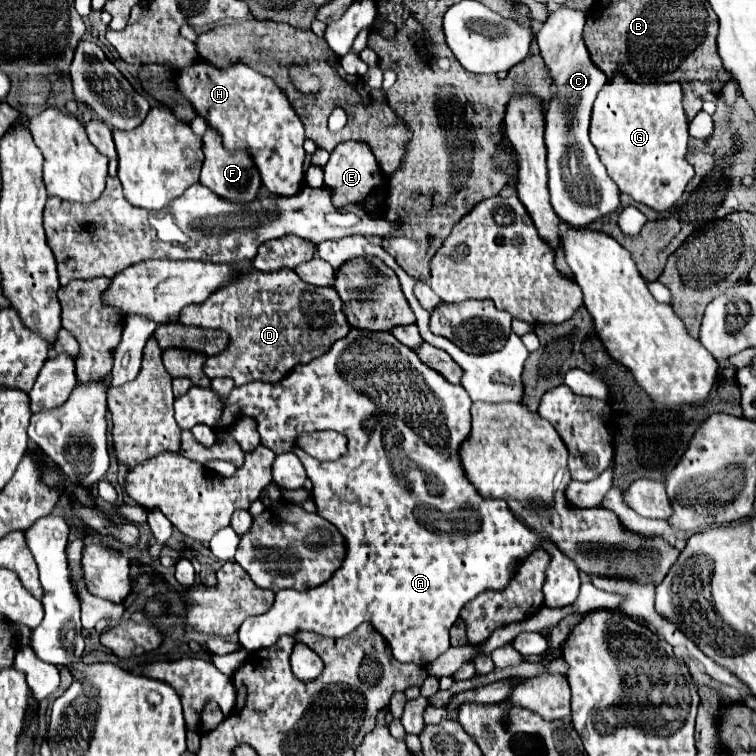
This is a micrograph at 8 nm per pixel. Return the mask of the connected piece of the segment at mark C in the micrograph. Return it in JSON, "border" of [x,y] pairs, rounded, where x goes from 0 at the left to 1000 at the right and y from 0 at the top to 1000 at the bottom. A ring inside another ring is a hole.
{"border":[[[739,11],[724,21],[710,40],[710,58],[721,87],[729,95],[729,135],[721,148],[721,190],[726,222],[726,257],[737,288],[755,302],[774,302],[784,291],[819,275],[819,249],[806,235],[782,185],[779,156],[787,127],[800,111],[800,98],[782,82],[771,56],[771,34],[776,16]]]}

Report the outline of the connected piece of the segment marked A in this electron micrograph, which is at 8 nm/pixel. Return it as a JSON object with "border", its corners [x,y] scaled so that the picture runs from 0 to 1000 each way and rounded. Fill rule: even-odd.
{"border":[[[467,434],[454,450],[446,450],[433,468],[409,481],[396,481],[364,508],[329,505],[319,513],[311,511],[303,524],[292,524],[282,519],[282,513],[255,511],[245,524],[231,529],[231,556],[237,566],[271,561],[300,569],[300,563],[308,563],[316,553],[329,550],[340,558],[348,590],[358,593],[364,601],[389,598],[401,611],[406,632],[414,638],[419,680],[440,690],[456,714],[456,741],[438,767],[403,783],[372,780],[356,810],[332,815],[319,825],[316,852],[329,862],[353,857],[374,839],[398,833],[454,844],[475,825],[488,823],[515,849],[528,876],[546,876],[562,884],[595,857],[594,837],[607,807],[642,780],[660,783],[671,778],[689,741],[710,725],[718,725],[729,735],[718,772],[721,799],[726,804],[745,804],[763,794],[769,767],[758,741],[734,720],[689,693],[676,680],[668,661],[639,659],[631,646],[615,635],[607,606],[607,593],[623,571],[623,529],[615,513],[591,505],[575,489],[565,487],[544,460],[525,452],[515,439],[478,439]],[[414,569],[443,569],[454,574],[459,579],[459,601],[443,611],[422,611],[409,603],[392,589],[392,581],[396,574]],[[565,690],[589,690],[589,698],[575,701],[573,693]]]}

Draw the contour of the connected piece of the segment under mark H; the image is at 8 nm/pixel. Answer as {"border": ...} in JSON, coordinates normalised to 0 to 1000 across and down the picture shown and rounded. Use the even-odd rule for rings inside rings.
{"border":[[[255,82],[231,101],[237,122],[255,138],[258,148],[271,156],[284,172],[292,175],[303,198],[329,196],[348,246],[366,259],[390,259],[401,249],[401,183],[403,172],[385,143],[377,124],[364,114],[358,103],[345,101],[324,85],[308,85],[306,90],[287,90],[276,82]]]}

